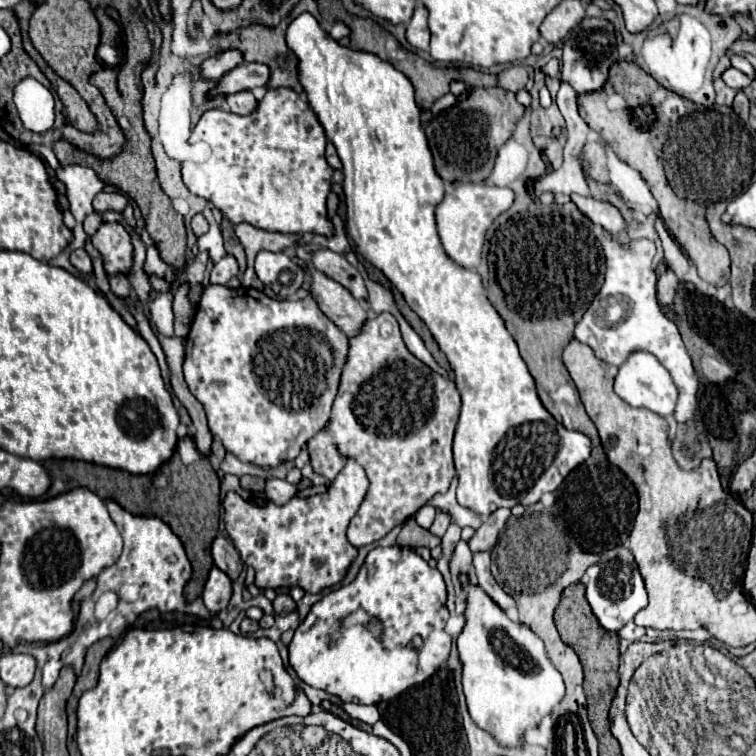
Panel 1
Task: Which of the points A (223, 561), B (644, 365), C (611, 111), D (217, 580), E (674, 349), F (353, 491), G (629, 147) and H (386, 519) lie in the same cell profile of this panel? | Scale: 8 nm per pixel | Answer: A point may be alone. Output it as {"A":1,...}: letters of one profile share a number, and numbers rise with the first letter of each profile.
{"A":1,"B":2,"C":3,"D":4,"E":5,"F":6,"G":3,"H":7}

